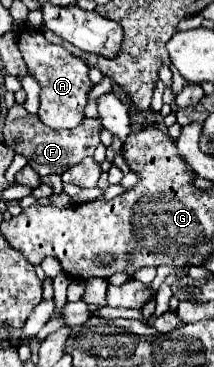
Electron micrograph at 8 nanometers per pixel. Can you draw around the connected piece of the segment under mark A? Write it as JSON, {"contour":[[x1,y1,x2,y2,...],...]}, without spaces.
{"contour":[[29,24,21,26,17,44,27,66,27,74,31,74,41,86,41,108,37,114,41,122,57,130,79,126,79,122,83,122,83,108,87,104,87,92,93,88,87,76,89,68,79,58,69,54,63,46,49,44,43,38,43,32,37,28,31,28]]}

